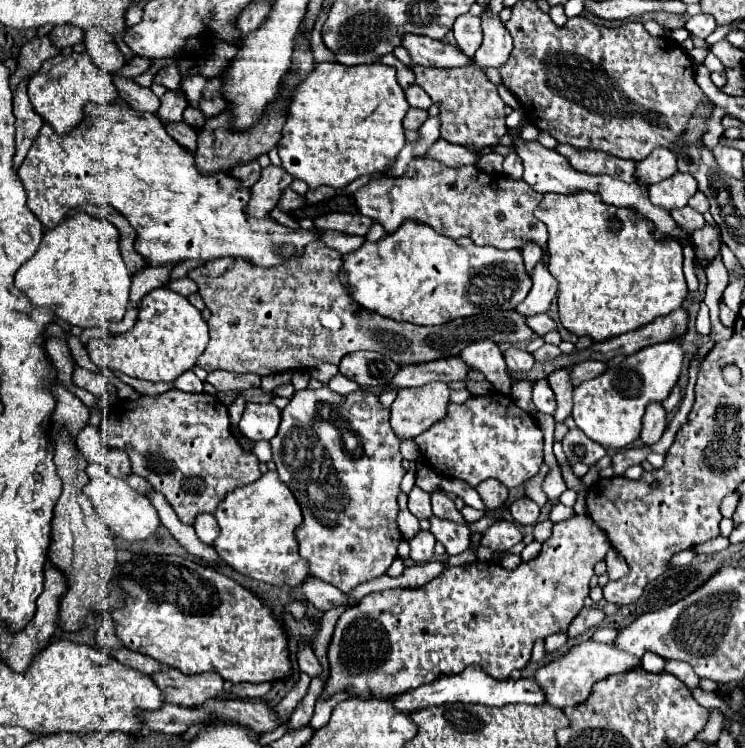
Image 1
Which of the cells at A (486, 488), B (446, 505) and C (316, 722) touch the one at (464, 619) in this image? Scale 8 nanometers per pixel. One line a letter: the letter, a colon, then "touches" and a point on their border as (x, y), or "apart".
A: apart
B: apart
C: touches (335, 693)

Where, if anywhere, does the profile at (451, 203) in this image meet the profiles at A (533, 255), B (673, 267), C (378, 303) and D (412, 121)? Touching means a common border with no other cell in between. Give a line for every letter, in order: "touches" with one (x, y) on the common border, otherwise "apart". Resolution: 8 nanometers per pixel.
A: touches (533, 243)
B: touches (542, 222)
C: touches (452, 237)
D: apart

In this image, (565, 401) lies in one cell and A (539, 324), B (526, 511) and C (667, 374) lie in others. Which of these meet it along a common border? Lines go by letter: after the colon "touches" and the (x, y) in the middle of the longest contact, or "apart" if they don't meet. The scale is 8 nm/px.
A: apart
B: apart
C: touches (572, 401)

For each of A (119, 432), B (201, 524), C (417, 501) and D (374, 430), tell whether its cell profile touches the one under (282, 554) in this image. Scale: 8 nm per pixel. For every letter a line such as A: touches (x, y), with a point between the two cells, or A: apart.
A: touches (234, 489)
B: touches (218, 528)
C: apart
D: touches (299, 524)

